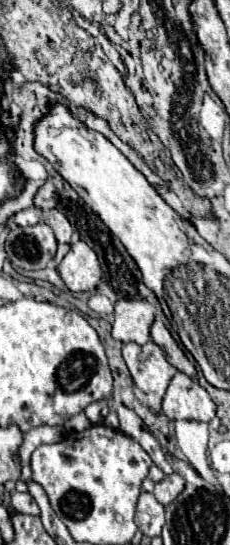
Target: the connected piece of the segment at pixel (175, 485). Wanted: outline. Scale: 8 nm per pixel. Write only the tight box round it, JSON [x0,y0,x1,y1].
[153,473,185,505]

